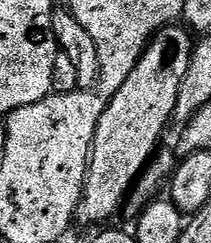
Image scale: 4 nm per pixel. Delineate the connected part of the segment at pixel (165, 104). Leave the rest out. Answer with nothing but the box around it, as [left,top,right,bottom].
[75,25,194,223]

